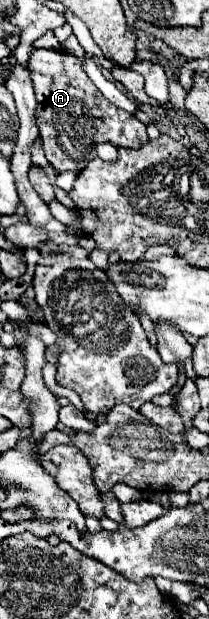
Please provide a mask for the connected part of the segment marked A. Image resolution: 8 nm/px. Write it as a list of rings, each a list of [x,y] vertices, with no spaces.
[[[33,48],[29,60],[33,90],[37,96],[37,126],[49,164],[57,172],[81,172],[93,160],[97,142],[111,142],[113,146],[141,148],[147,140],[145,124],[133,114],[113,106],[89,80],[81,68],[81,60],[63,50]]]

